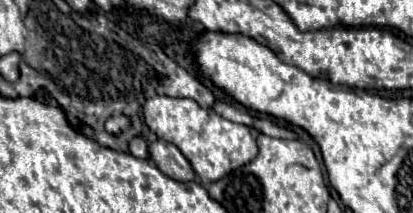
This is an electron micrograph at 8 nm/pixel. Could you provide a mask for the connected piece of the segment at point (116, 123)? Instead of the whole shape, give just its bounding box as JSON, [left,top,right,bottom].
[105,115,131,135]

